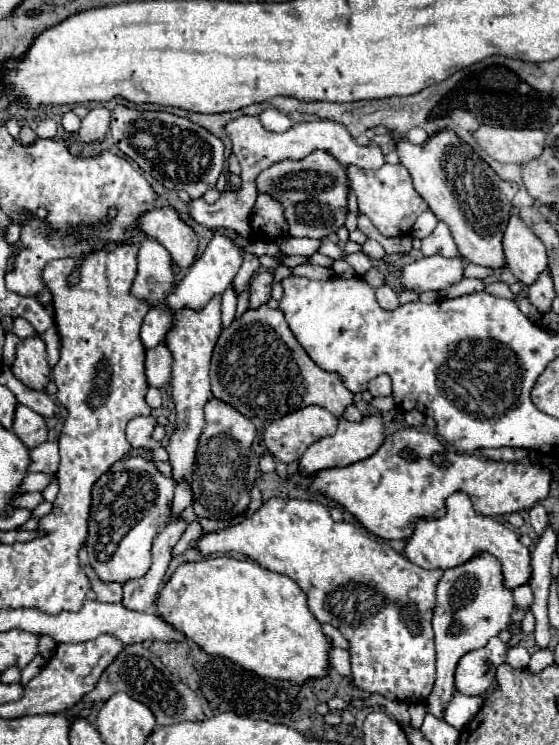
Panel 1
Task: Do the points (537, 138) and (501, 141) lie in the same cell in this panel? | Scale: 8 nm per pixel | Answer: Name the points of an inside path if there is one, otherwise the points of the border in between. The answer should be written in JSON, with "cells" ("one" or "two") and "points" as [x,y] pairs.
{"cells":"one","points":[[517,137]]}

